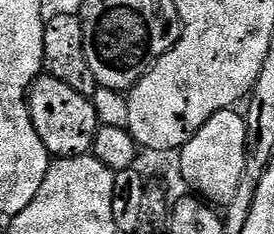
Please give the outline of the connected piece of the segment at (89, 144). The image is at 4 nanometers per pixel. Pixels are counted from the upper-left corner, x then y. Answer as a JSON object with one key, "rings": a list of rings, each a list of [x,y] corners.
{"rings":[[[42,73],[29,88],[28,100],[33,124],[50,156],[70,159],[92,152],[99,124],[90,96],[75,93],[71,85],[63,85],[63,81],[51,77],[48,73]]]}

